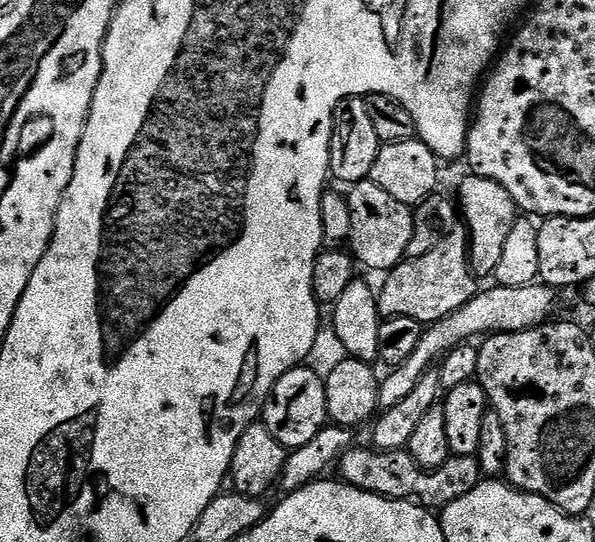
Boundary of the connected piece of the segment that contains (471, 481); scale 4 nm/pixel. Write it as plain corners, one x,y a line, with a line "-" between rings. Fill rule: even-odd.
353,447
345,451
339,459
339,476
347,484
358,487
362,491
370,491
374,495
389,497
395,501
415,501
425,509
442,511
454,499
466,495
466,491
474,491
474,487
482,479
480,464
475,457
449,457
442,467
437,469
419,469
414,459
404,449
377,449

